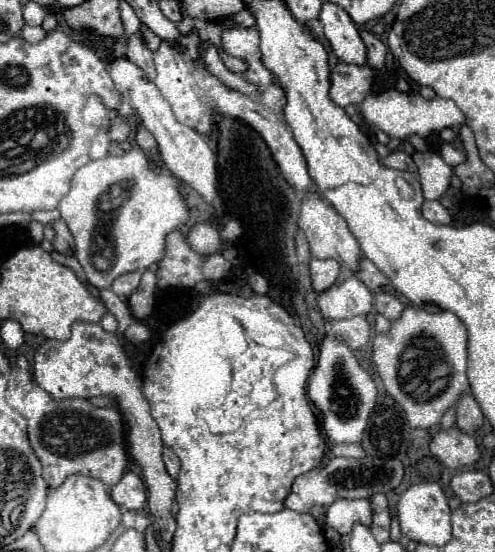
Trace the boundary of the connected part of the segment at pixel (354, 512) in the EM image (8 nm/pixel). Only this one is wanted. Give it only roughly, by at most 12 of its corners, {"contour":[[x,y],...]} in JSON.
{"contour":[[338,499],[326,523],[348,535],[354,523],[372,523],[368,499]]}

